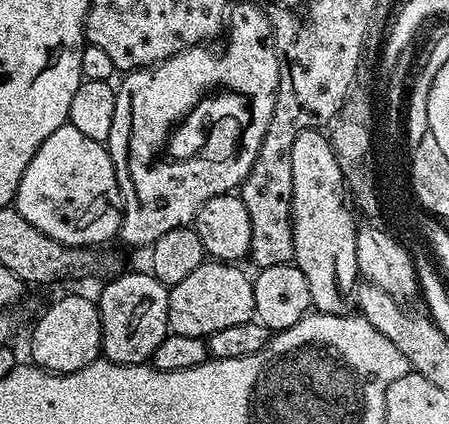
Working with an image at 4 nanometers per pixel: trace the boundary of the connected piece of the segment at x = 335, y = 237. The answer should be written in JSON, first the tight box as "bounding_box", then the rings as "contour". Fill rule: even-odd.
{"bounding_box":[290,130,358,315],"contour":[[[323,130],[303,131],[294,137],[294,149],[290,149],[290,173],[294,181],[292,258],[296,267],[302,269],[306,285],[310,285],[312,307],[325,315],[343,315],[346,311],[344,291],[340,288],[336,262],[343,257],[344,251],[355,252],[358,220],[352,216],[354,211],[346,198],[342,169],[339,168],[329,136]]]}

